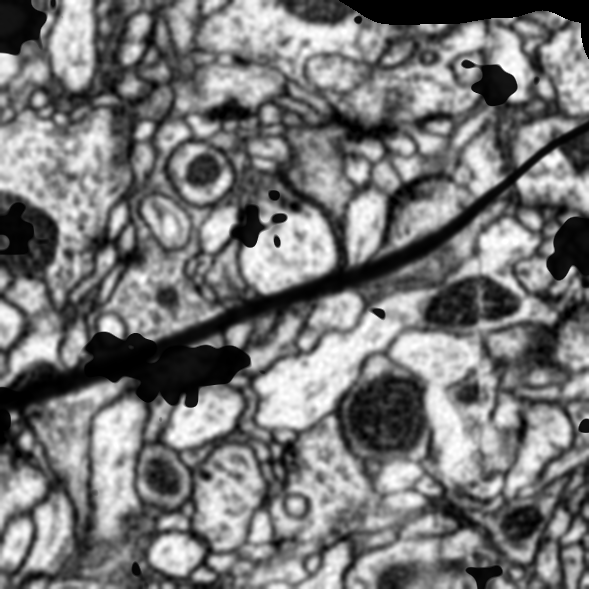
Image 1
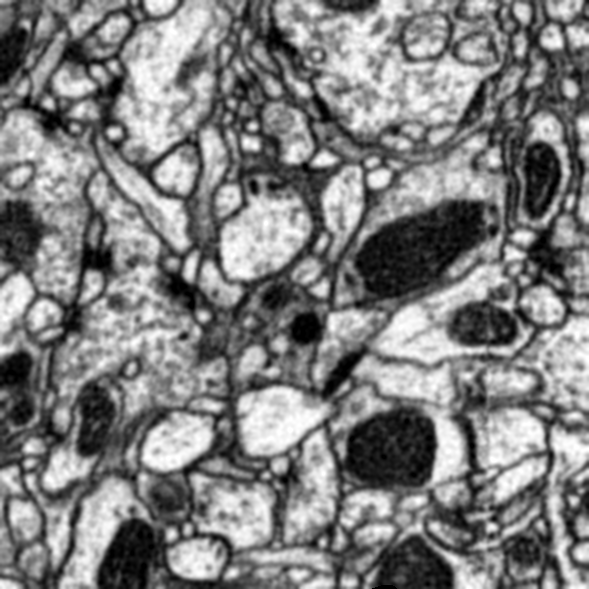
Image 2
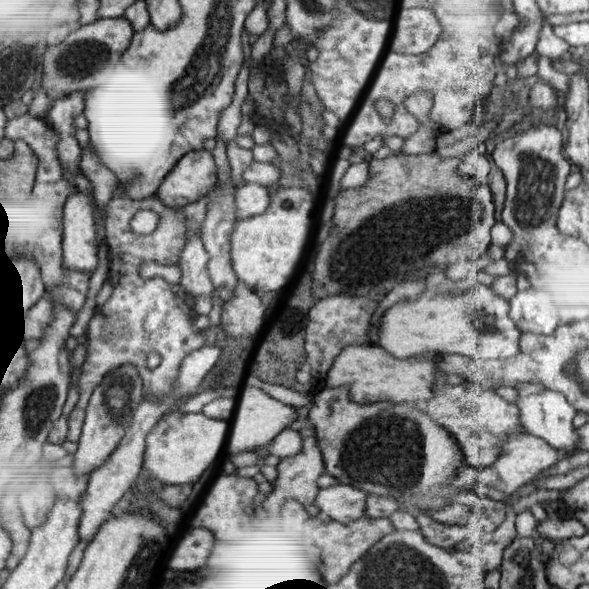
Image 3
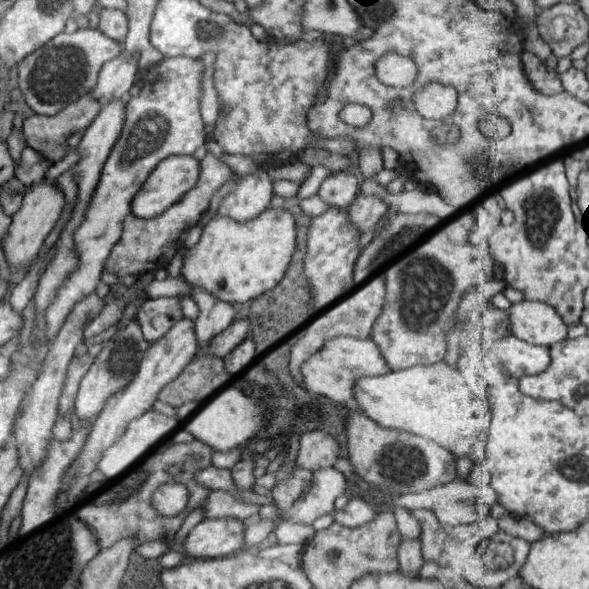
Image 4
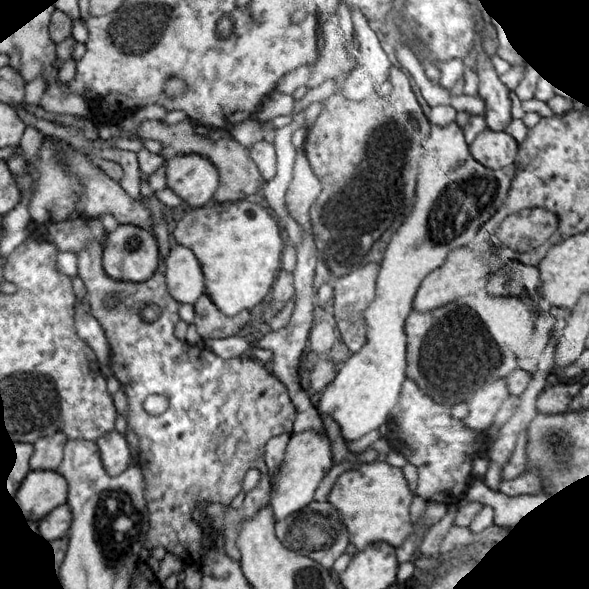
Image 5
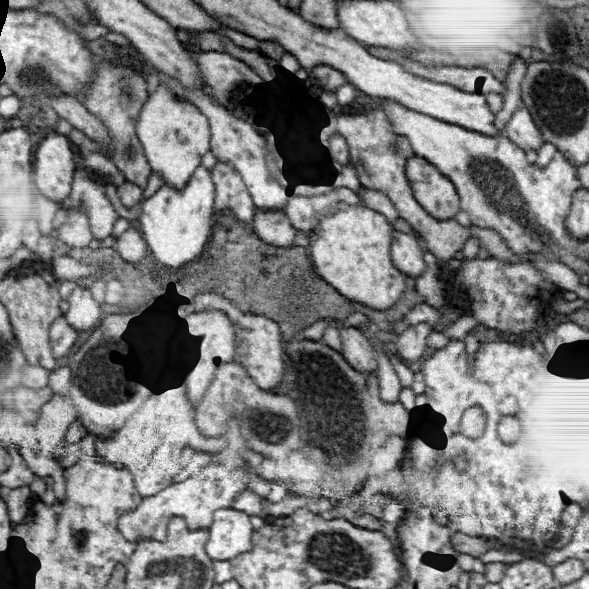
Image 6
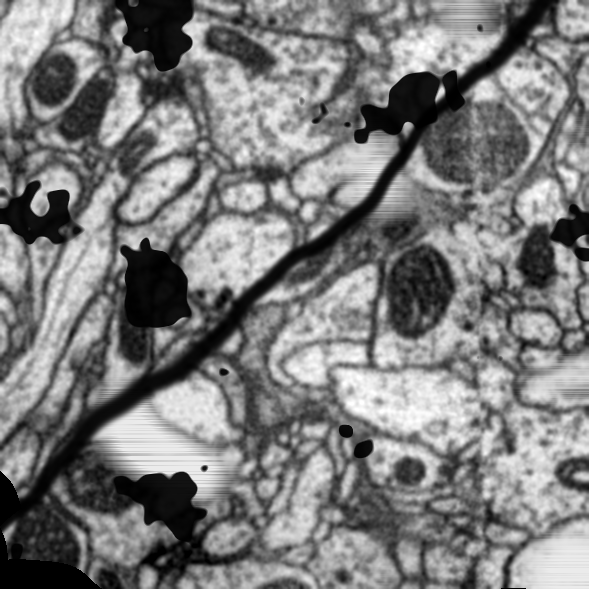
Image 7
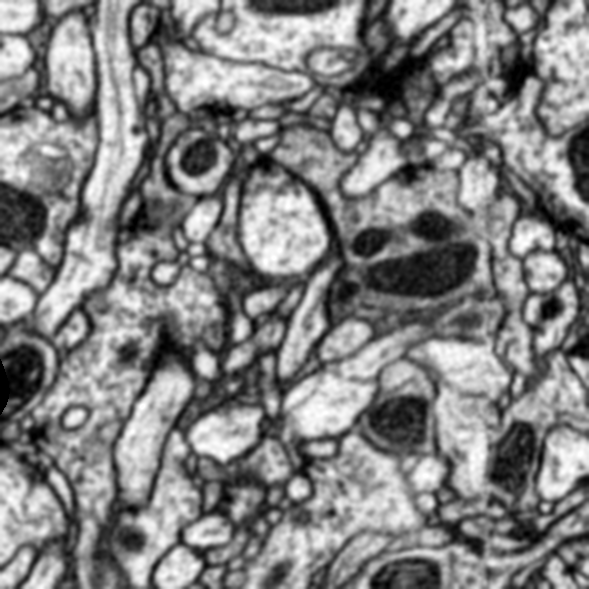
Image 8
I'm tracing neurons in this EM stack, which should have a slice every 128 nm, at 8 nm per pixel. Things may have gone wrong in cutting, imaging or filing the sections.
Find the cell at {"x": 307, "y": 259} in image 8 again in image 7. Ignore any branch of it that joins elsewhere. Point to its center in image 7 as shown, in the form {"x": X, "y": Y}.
{"x": 239, "y": 256}

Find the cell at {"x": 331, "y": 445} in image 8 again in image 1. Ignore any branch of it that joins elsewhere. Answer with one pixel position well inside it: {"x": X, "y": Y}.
{"x": 285, "y": 438}

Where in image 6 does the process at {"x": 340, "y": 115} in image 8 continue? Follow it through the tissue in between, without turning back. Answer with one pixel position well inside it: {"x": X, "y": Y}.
{"x": 406, "y": 376}

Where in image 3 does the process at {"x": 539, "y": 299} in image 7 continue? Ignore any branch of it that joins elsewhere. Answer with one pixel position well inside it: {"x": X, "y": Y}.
{"x": 532, "y": 162}

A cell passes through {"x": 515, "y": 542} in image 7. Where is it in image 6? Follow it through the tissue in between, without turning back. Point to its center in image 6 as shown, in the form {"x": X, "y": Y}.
{"x": 17, "y": 501}

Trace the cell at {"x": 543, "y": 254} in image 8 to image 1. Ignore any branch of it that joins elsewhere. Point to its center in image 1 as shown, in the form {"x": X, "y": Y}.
{"x": 536, "y": 274}

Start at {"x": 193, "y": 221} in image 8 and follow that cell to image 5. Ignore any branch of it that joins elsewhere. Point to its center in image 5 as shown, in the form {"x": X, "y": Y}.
{"x": 183, "y": 271}

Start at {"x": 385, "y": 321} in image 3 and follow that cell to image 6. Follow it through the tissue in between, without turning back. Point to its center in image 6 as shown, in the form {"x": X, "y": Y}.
{"x": 216, "y": 485}

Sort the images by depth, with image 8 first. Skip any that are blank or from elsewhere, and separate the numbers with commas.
8, 1, 5, 2, 3, 6, 4, 7

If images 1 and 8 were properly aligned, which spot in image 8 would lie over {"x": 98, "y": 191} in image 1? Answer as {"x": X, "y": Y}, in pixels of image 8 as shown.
{"x": 91, "y": 177}

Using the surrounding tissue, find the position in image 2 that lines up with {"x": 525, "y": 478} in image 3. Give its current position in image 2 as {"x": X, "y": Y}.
{"x": 532, "y": 481}

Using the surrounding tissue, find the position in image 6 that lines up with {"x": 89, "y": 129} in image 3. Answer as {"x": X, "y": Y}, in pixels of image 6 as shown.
{"x": 495, "y": 109}

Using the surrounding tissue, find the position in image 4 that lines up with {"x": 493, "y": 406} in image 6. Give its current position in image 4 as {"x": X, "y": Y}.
{"x": 380, "y": 90}

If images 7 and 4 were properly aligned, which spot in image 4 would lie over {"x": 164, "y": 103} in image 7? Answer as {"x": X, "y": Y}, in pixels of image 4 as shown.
{"x": 161, "y": 103}

